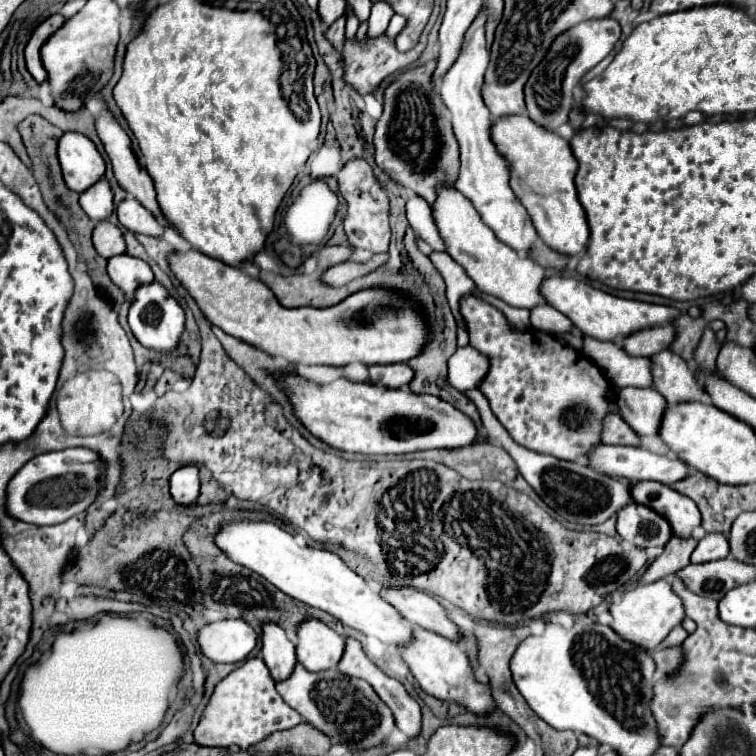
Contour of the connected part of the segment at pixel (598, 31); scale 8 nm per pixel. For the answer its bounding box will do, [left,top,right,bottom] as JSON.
[526,18,620,130]

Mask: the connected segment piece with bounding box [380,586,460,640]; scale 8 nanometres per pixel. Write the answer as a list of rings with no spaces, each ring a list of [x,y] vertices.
[[[382,586],[380,592],[384,600],[392,604],[400,612],[400,616],[406,618],[410,624],[438,632],[450,640],[460,638],[458,626],[448,620],[444,608],[428,594],[416,588],[410,588],[410,586],[404,586],[404,588],[384,588]]]

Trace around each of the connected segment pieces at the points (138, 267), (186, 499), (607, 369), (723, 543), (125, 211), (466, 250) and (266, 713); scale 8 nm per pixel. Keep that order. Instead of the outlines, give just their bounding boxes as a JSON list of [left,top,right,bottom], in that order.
[[108,254,154,298],[170,466,200,504],[582,336,652,386],[692,534,730,564],[116,196,164,236],[432,184,544,308],[194,656,302,750]]

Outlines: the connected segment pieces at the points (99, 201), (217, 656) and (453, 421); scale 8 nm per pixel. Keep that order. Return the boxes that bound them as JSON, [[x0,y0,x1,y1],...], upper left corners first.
[[80,178,114,220],[198,620,258,662],[278,374,486,454]]

